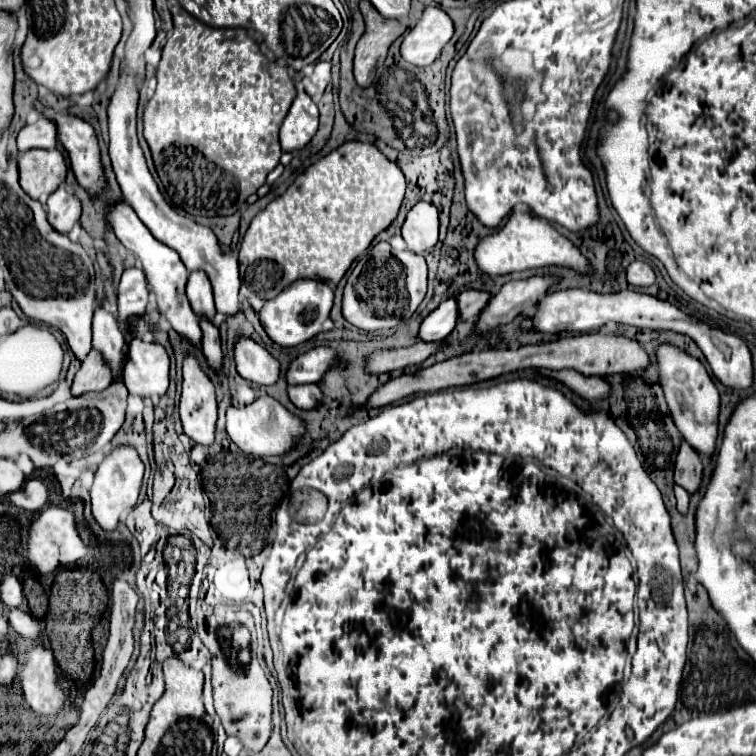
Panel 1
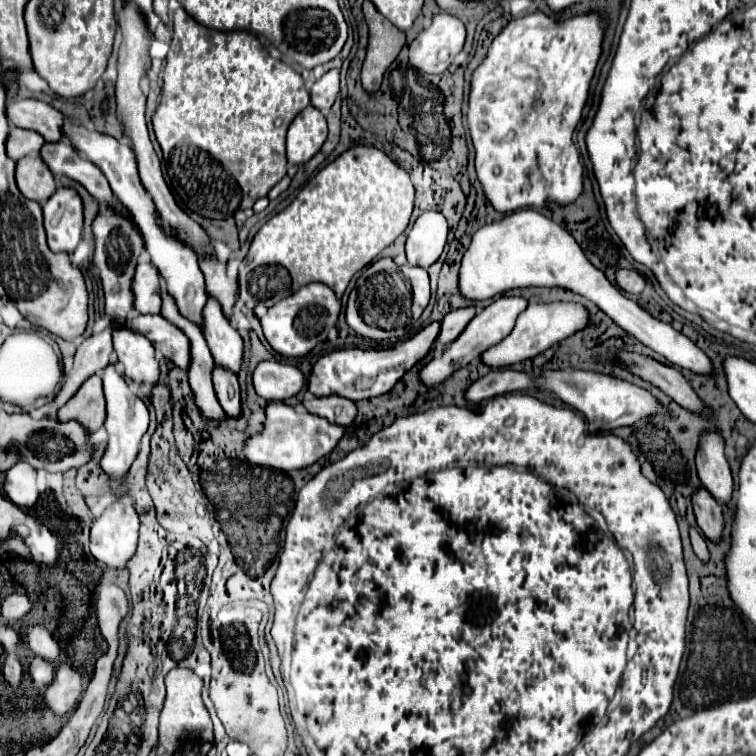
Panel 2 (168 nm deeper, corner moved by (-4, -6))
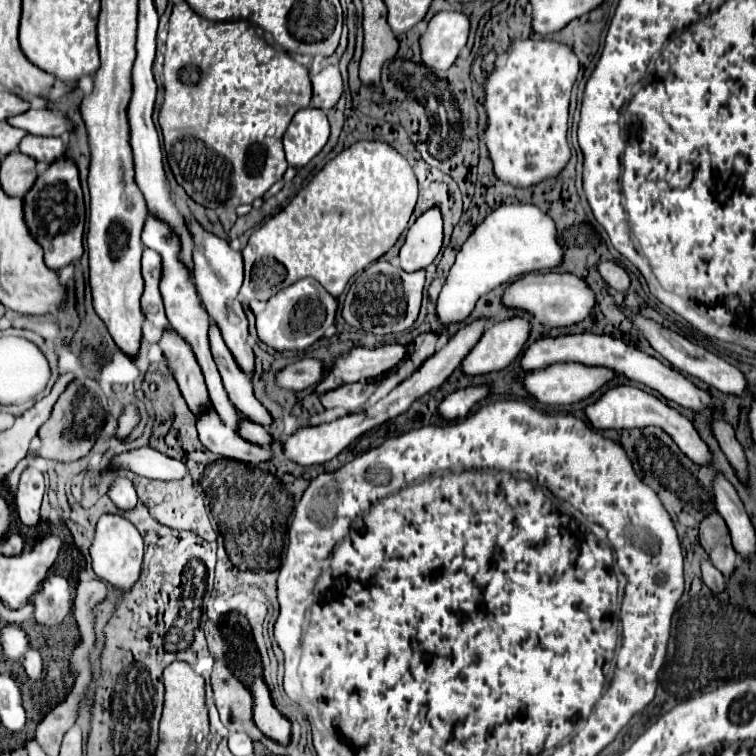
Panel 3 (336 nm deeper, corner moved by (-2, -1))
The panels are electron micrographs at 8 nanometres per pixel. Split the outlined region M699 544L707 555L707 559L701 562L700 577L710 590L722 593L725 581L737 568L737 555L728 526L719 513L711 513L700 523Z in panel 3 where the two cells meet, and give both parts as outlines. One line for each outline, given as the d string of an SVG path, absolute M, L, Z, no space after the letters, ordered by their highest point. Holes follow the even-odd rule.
M711 513L700 523L699 544L705 550L707 559L723 574L724 579L730 579L737 568L737 555L728 526L719 513Z
M705 559L701 562L701 575L704 584L715 593L722 593L725 589L725 579L722 573L720 573L714 565L711 564L709 559Z

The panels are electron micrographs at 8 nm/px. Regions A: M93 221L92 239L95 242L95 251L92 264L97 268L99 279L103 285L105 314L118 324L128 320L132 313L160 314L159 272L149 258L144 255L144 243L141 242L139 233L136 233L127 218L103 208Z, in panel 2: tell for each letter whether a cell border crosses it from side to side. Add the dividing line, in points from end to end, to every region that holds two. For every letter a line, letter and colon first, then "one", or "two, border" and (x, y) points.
A: two, border (143, 255), (136, 261), (130, 282), (132, 312)

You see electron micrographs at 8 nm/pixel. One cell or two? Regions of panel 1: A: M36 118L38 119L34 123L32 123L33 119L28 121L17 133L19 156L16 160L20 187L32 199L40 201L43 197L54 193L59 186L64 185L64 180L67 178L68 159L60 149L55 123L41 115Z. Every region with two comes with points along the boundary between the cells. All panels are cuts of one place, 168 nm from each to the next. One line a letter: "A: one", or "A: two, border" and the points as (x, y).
A: two, border (59, 148), (32, 148), (19, 154)

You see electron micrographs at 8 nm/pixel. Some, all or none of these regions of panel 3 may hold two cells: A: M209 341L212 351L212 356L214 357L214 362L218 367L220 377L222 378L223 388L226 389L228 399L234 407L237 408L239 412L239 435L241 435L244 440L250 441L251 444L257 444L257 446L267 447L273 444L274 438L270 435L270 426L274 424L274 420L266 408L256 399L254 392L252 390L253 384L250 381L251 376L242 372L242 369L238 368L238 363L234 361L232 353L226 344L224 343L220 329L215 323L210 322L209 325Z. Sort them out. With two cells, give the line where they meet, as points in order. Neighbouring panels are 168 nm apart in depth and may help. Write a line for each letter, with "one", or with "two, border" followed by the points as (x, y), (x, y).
A: two, border (241, 415), (255, 423), (268, 429)

